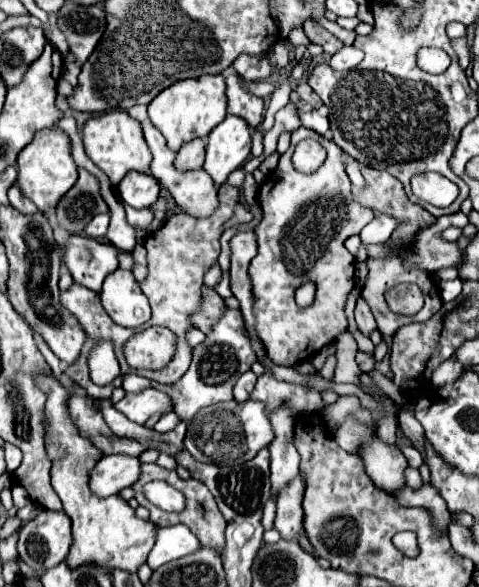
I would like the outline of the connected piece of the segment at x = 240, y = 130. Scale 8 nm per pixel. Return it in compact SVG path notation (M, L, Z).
M226 116L210 134L206 146L204 170L216 184L222 184L230 172L240 168L252 150L254 130L240 116Z

